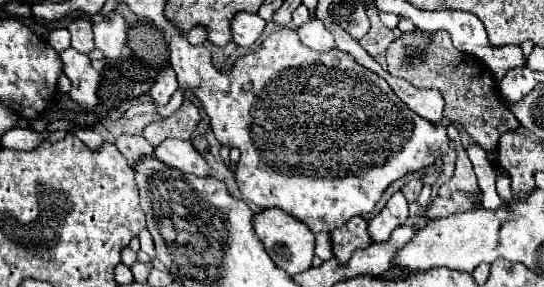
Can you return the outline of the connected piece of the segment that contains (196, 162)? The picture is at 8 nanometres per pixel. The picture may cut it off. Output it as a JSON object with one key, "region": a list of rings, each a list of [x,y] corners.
{"region":[[[167,139],[159,147],[155,147],[153,153],[159,161],[163,161],[169,167],[175,167],[183,173],[193,173],[197,177],[211,175],[211,167],[205,161],[205,157],[191,145],[191,141],[181,139]]]}

